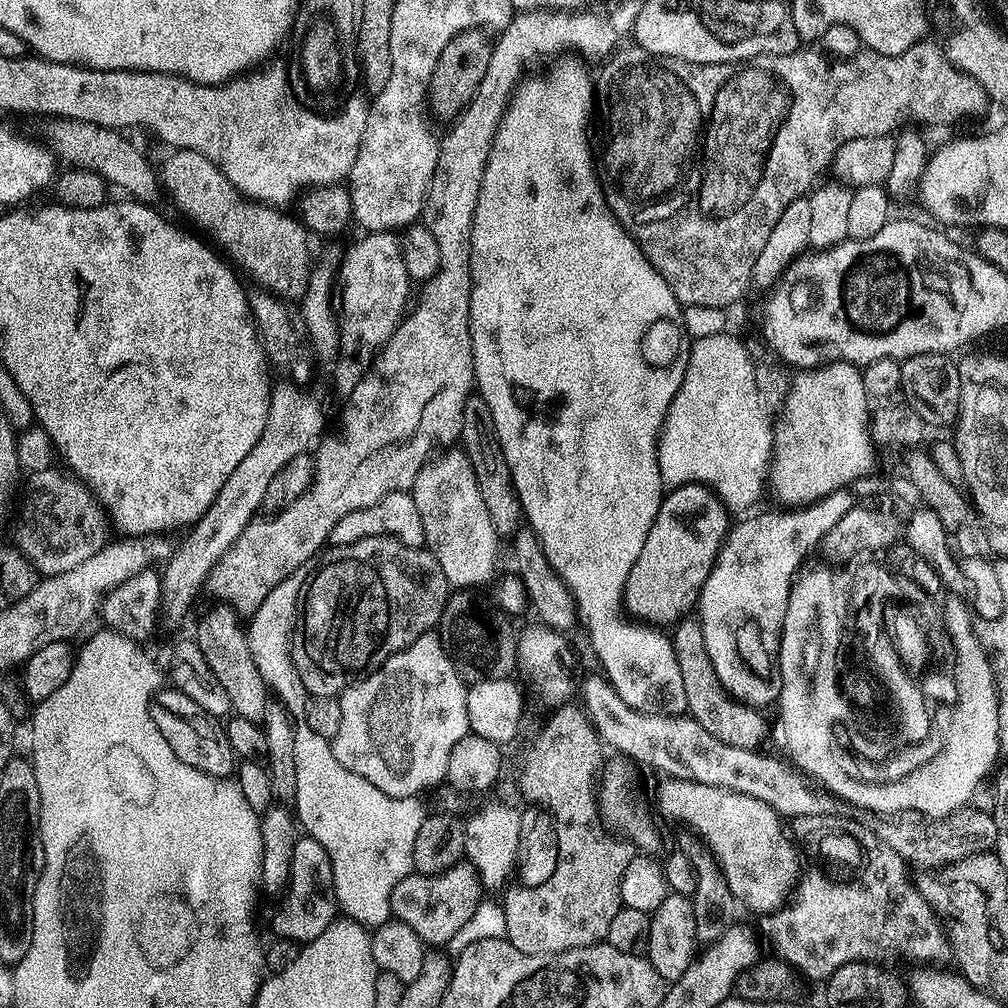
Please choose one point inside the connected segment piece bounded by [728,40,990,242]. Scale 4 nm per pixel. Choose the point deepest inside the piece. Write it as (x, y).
(868, 94)

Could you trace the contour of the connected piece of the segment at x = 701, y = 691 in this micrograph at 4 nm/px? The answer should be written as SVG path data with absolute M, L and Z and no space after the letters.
M695 615L685 616L671 629L670 639L674 658L678 658L678 674L682 674L682 690L686 690L687 715L710 730L718 742L726 742L726 746L759 749L760 743L769 739L769 721L764 721L763 711L744 704L724 689L706 650L702 622Z

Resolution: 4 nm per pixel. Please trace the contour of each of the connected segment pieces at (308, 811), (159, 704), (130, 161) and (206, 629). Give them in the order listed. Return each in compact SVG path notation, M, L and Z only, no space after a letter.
M307 719L297 720L293 730L297 774L294 816L299 827L322 842L322 850L330 854L339 911L347 919L375 930L392 916L390 898L394 886L398 886L402 878L413 875L414 838L418 838L426 809L415 796L394 798L382 794L382 790L370 786L366 778L350 774L350 770L334 758L329 737L308 723Z
M161 690L156 693L152 701L152 720L156 729L162 734L162 738L179 756L182 762L186 762L194 770L224 774L228 763L234 760L234 753L228 745L225 733L221 725L213 717L207 715L202 709L197 708L194 702L186 698L186 694L175 690Z
M56 118L51 121L52 129L48 136L50 147L61 161L73 169L94 171L114 189L121 188L124 194L131 194L139 203L155 205L162 196L162 180L152 169L152 164L115 128L106 128L103 124L91 124L81 120Z
M224 606L221 609L221 612L216 612L213 616L204 616L197 622L194 633L196 645L202 650L210 670L214 670L214 678L222 682L226 698L230 698L232 712L255 722L263 721L264 711L270 699L270 689L265 684L262 674L258 674L254 658L250 658L250 646L241 617L231 607Z

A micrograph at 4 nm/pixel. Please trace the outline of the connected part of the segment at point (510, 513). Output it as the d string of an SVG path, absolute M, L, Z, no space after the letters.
M470 395L465 402L465 412L462 414L459 443L462 445L462 451L468 456L470 465L473 466L474 477L477 478L479 493L482 494L487 513L490 514L490 521L501 537L512 538L522 524L520 499L514 490L510 466L506 466L506 458L502 454L493 426L494 414L490 414L490 406L486 406L480 395Z

